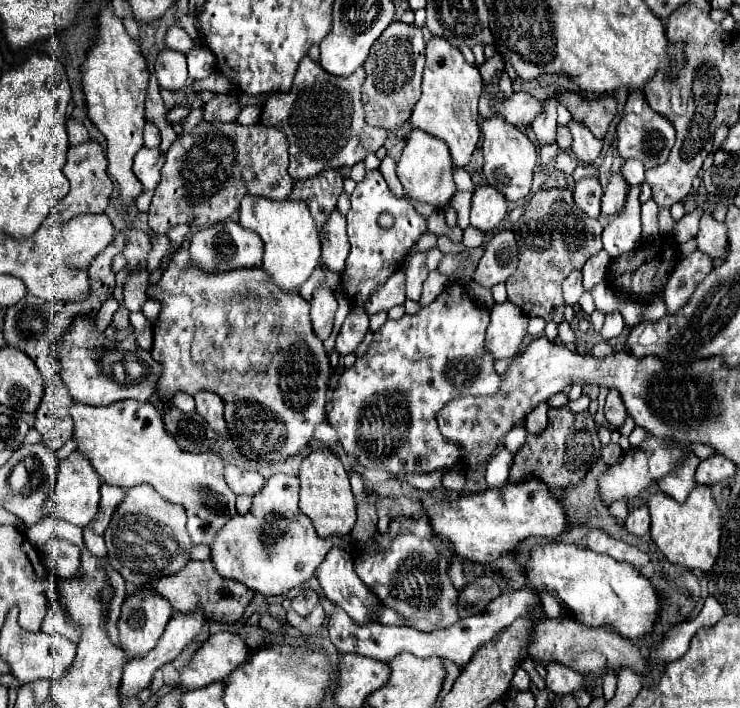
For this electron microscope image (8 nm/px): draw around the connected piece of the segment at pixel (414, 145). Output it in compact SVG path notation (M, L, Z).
M411 129L395 171L411 201L421 201L421 203L431 203L435 207L443 207L449 203L449 199L455 193L451 155L449 155L447 145L441 139L421 129Z

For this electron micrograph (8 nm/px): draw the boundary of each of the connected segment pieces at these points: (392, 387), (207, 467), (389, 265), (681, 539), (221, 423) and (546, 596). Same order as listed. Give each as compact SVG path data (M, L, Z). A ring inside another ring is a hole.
M449 285L431 305L419 309L419 313L415 313L415 315L403 315L397 321L387 319L385 325L373 335L373 343L367 349L367 353L363 357L359 357L353 363L353 367L349 367L349 369L345 369L341 373L339 385L333 389L333 401L331 401L331 411L327 413L327 421L335 429L335 433L337 433L339 441L341 441L345 453L349 457L353 457L365 469L383 469L387 473L413 473L413 471L429 473L429 471L439 471L439 469L445 469L445 467L455 465L465 453L459 447L459 443L449 441L447 437L443 437L439 433L439 427L437 427L437 419L435 417L443 409L443 405L447 401L451 401L451 399L455 399L455 397L461 397L461 395L493 395L501 387L501 375L497 375L497 371L493 367L495 359L485 349L485 331L487 331L487 325L489 325L489 309L483 307L481 303L477 303L463 285Z
M127 399L105 407L89 407L73 401L71 417L77 451L89 457L97 475L105 483L121 485L123 489L149 483L161 497L183 505L193 545L213 543L217 531L237 515L235 493L223 475L223 459L215 453L181 451L165 431L161 413L151 403Z
M367 171L365 179L357 183L351 195L351 211L347 213L347 235L351 251L345 261L343 289L355 307L363 305L371 293L375 293L397 269L401 269L403 259L411 253L411 249L417 245L419 237L425 231L427 221L413 209L411 201L407 197L393 197L383 175L379 171ZM385 211L395 217L395 225L389 229L383 229L377 223L377 217Z
M697 485L685 503L677 503L673 497L657 491L647 499L647 507L651 513L651 537L669 563L699 571L713 567L721 543L721 511L709 487Z
M201 391L201 393L195 395L195 403L197 403L197 413L209 423L209 427L221 439L231 441L227 423L223 419L223 401L221 401L221 397L215 395L215 393L211 393L211 391Z
M545 589L542 590L539 596L547 618L563 617L564 612L559 601L556 598L551 596Z

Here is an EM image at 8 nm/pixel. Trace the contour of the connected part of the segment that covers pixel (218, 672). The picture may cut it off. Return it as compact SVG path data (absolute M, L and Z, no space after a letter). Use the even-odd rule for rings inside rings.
M219 631L211 635L193 655L191 663L181 671L181 687L185 691L225 681L237 665L245 663L249 647L237 633Z

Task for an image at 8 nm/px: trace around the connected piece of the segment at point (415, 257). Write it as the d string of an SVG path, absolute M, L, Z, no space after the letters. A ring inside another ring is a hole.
M427 251L413 253L406 260L405 287L407 287L407 297L413 299L413 301L419 301L423 281L427 279L429 273L427 265L425 265L427 253Z

